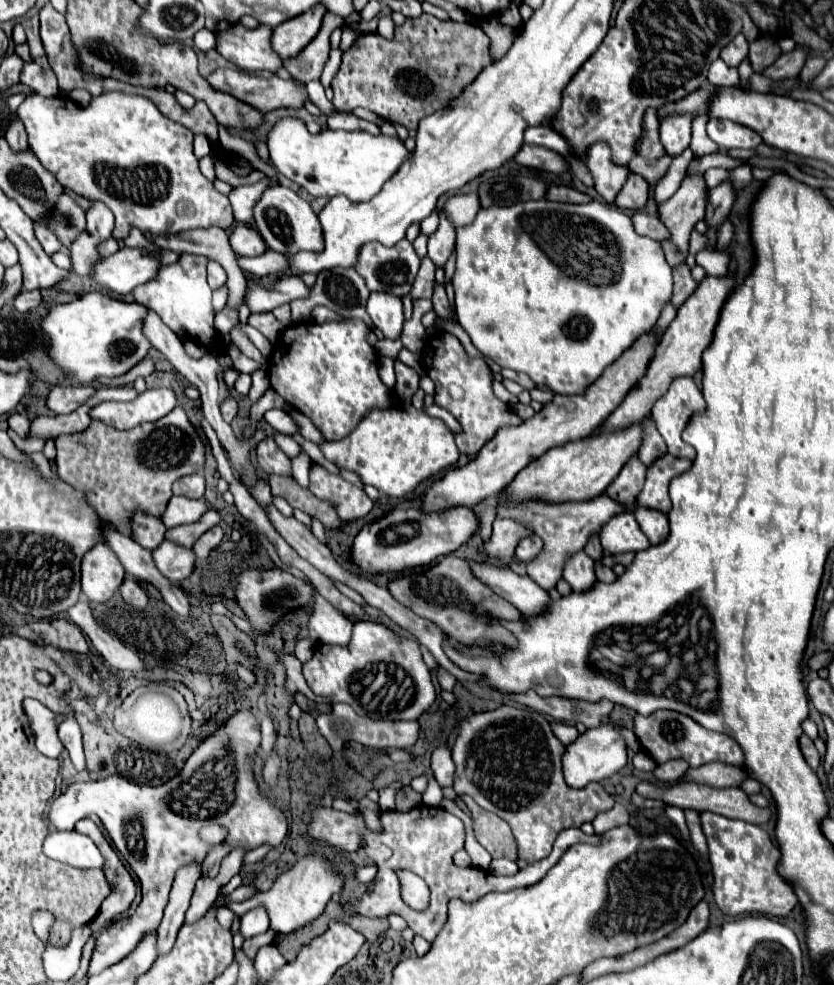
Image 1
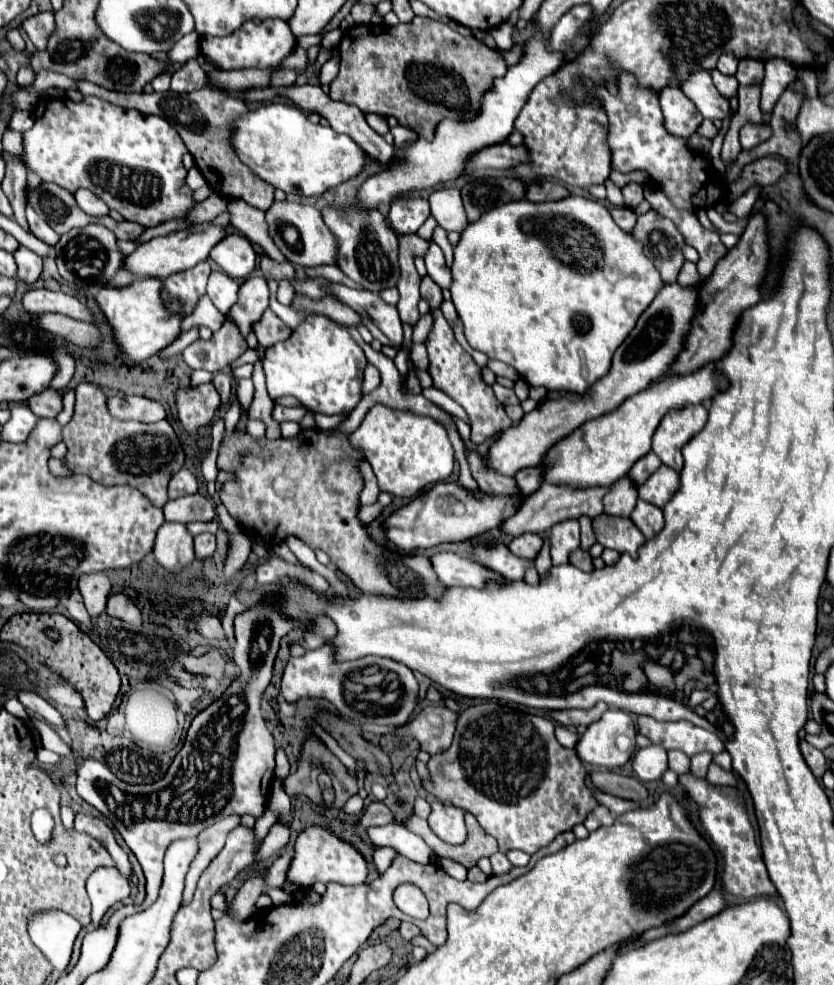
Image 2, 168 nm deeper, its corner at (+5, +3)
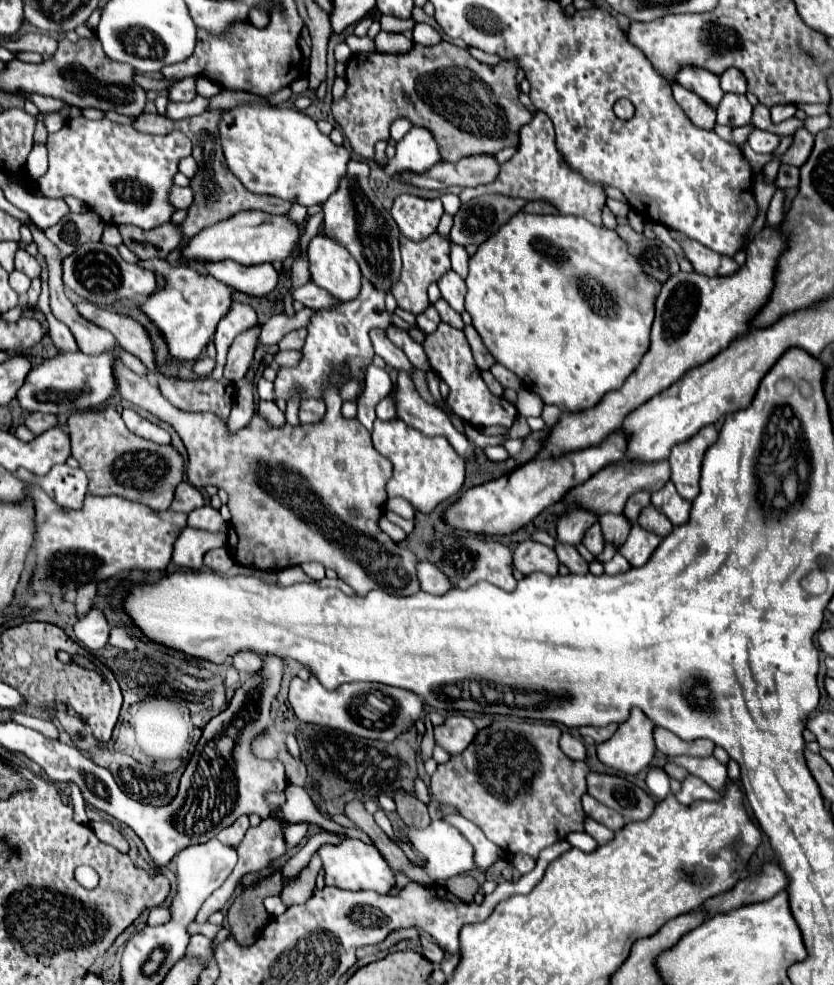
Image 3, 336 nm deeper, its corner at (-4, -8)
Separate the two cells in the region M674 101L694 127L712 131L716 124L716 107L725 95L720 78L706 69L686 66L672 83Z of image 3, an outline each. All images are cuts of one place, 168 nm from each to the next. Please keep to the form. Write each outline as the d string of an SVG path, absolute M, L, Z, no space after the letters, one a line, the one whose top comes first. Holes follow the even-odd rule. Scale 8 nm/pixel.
M691 66L681 68L677 73L676 83L689 92L697 94L702 101L713 108L720 105L725 95L720 86L719 76L706 69L691 68Z
M672 83L674 101L685 112L685 116L694 127L712 131L716 124L716 108L707 105L697 94L689 92L683 86Z

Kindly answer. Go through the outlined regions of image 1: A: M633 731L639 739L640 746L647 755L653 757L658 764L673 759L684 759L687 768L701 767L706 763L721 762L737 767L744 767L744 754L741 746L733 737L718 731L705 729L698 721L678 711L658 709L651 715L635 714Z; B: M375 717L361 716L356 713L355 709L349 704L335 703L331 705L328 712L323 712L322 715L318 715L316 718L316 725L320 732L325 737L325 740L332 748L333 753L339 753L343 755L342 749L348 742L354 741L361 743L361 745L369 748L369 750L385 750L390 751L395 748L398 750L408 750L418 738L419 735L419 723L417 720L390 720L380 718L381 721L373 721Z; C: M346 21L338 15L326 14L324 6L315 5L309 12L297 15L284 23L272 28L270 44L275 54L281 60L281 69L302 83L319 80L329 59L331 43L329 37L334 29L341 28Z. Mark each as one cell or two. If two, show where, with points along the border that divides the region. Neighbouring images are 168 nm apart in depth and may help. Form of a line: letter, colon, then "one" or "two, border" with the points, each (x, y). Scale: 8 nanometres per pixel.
A: one
B: one
C: two, border (326, 14), (322, 17), (315, 36), (295, 56), (281, 62)

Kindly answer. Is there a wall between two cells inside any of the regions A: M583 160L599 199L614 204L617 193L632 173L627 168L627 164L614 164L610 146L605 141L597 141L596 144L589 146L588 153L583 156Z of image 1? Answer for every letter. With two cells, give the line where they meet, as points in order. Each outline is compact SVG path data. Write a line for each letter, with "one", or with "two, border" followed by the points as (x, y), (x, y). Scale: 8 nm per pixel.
A: one

